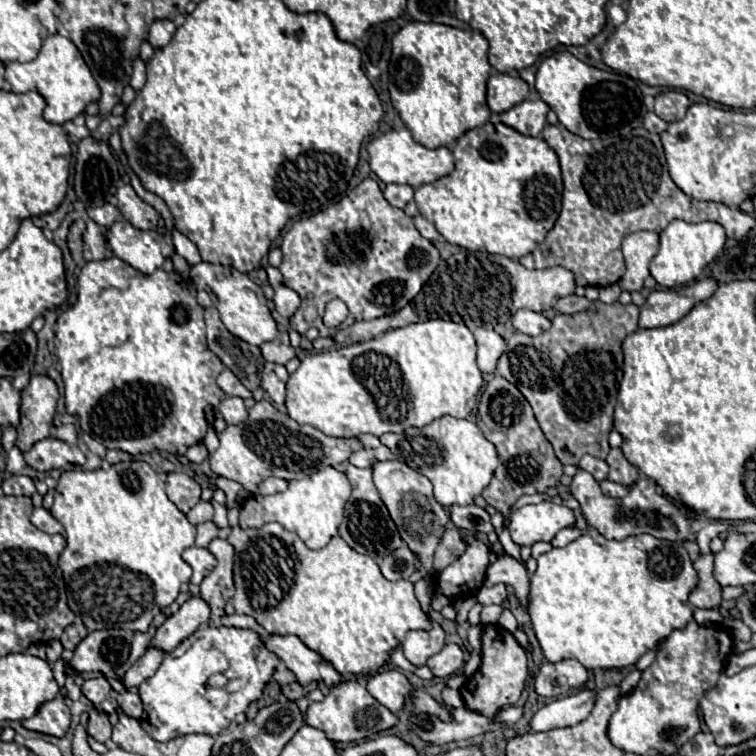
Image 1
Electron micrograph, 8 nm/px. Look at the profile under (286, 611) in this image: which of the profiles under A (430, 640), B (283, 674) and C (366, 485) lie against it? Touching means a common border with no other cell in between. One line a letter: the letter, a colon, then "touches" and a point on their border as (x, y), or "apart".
A: touches (416, 629)
B: apart
C: touches (355, 549)

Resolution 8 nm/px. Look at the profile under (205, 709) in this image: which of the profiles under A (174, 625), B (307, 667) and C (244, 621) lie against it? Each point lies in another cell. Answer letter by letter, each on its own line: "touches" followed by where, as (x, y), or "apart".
A: touches (187, 637)
B: touches (269, 649)
C: touches (241, 627)

